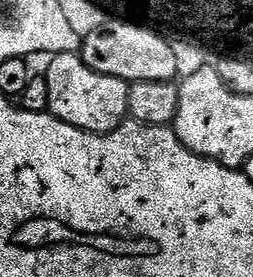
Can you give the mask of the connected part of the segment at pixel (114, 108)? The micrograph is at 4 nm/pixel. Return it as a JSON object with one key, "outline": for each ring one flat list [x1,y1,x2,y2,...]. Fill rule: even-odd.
{"outline":[[62,49,44,71,48,85,48,111,60,121,93,135,106,135,127,122,130,84,120,77,96,73,84,65,81,54]]}

